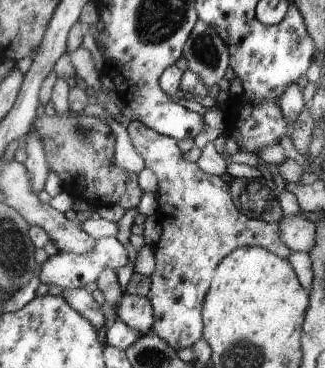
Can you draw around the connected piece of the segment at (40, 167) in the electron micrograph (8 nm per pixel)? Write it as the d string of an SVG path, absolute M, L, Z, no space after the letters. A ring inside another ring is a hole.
M31 129L24 138L23 148L27 152L27 157L23 161L23 165L26 167L33 191L39 194L44 189L45 181L49 177L50 167L46 160L43 141L37 135L37 131Z

